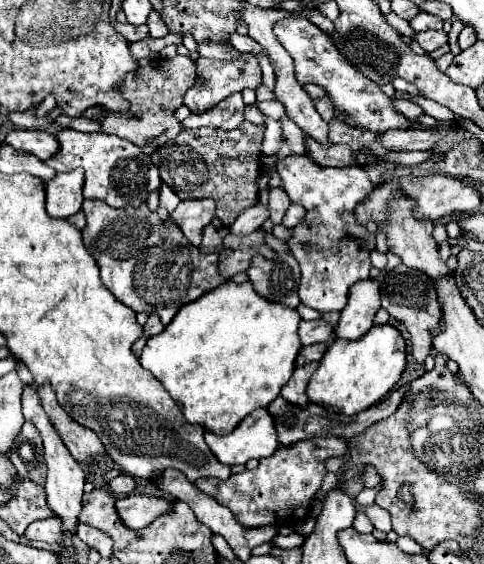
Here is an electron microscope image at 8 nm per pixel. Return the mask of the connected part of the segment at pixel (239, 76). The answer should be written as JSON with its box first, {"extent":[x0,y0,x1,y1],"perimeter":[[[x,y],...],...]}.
{"extent":[186,54,262,114],"perimeter":[[[244,54],[242,60],[236,62],[220,62],[220,60],[208,60],[208,58],[198,58],[198,76],[204,80],[204,84],[194,84],[186,92],[186,106],[190,108],[192,114],[202,114],[210,108],[214,108],[220,100],[234,92],[242,92],[244,88],[256,88],[262,80],[262,70],[258,66],[258,60],[252,54]]]}

